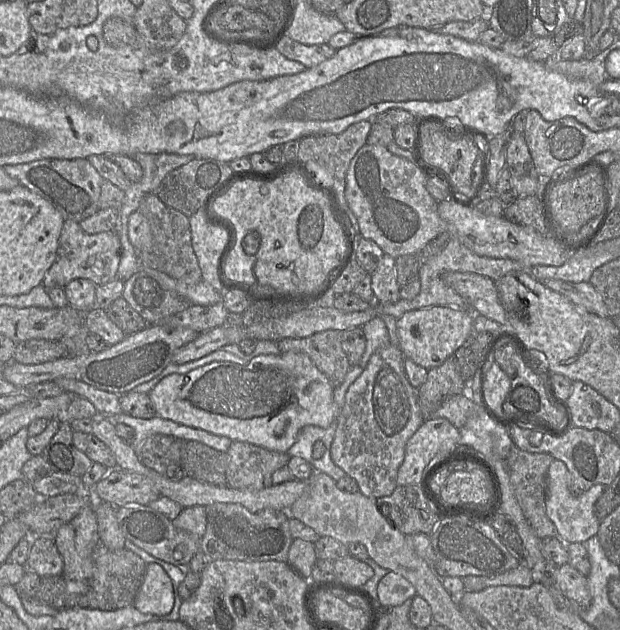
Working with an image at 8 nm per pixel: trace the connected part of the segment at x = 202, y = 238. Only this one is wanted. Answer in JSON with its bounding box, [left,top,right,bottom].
[189,208,229,291]

